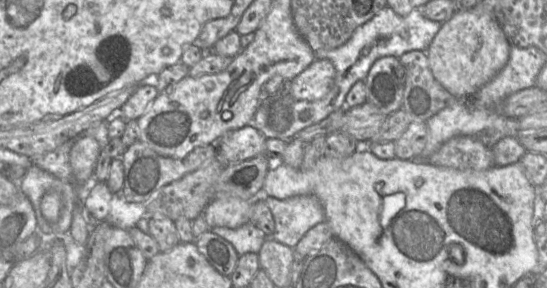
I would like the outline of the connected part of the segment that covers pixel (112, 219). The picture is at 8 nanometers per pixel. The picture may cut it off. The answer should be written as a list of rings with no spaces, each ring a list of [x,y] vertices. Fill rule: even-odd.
[[[122,189],[112,195],[110,211],[105,219],[108,224],[122,230],[128,230],[136,227],[136,223],[141,218],[151,219],[147,216],[146,202],[128,202]]]

